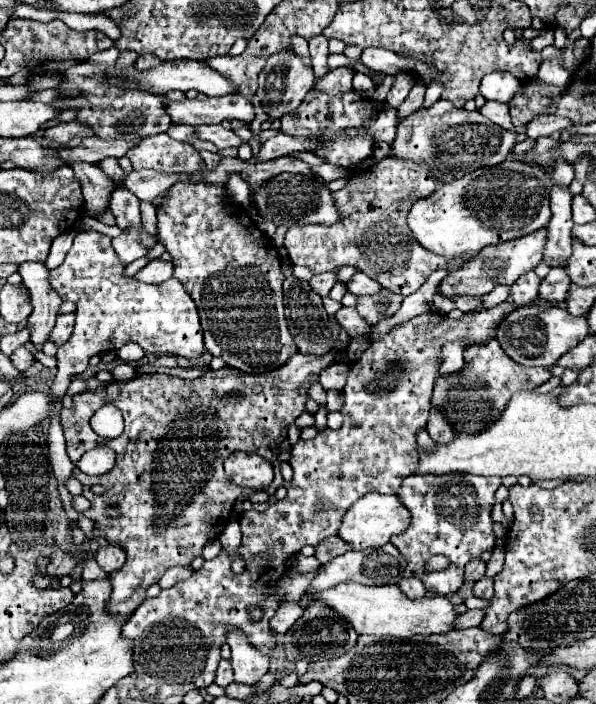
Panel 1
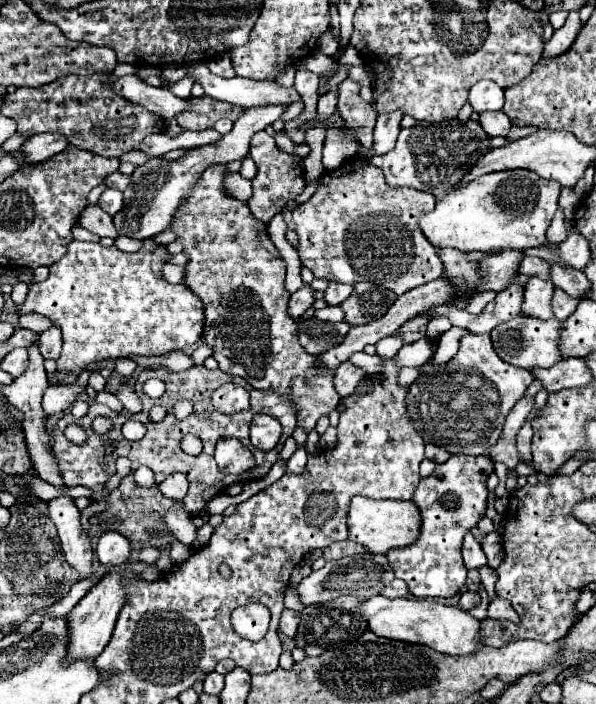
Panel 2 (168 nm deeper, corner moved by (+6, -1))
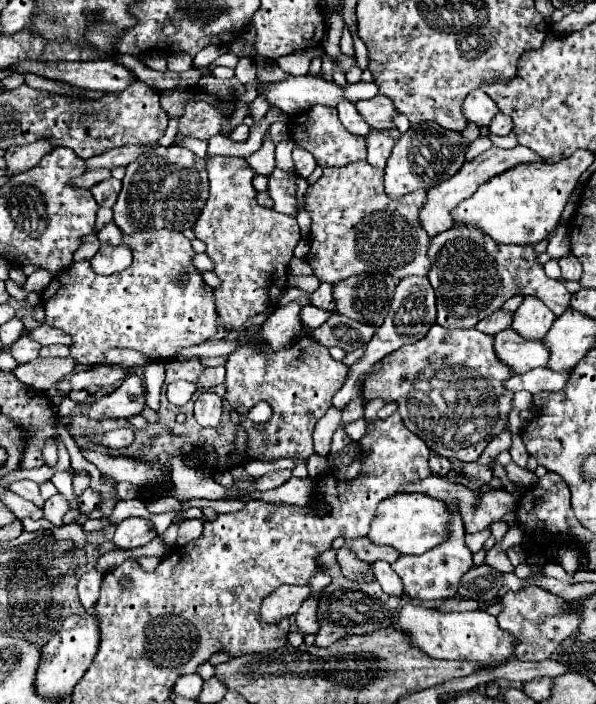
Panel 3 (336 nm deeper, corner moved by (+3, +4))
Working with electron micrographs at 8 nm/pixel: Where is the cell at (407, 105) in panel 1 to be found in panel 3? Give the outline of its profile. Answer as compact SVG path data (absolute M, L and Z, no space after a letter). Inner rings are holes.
M373 130L367 136L367 162L373 168L383 170L397 138L399 138L397 130L383 130L383 132L381 130Z

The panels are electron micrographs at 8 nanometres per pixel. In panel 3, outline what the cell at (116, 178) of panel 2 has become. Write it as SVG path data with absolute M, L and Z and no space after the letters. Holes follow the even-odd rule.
M89 170L89 172L83 172L81 176L69 180L69 184L77 186L77 188L91 188L91 186L95 186L97 182L101 182L101 180L109 178L109 176L111 176L109 170Z

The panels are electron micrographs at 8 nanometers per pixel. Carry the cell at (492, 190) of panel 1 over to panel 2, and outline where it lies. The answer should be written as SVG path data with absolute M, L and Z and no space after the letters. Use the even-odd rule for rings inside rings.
M512 169L512 171L498 171L482 175L462 187L456 187L454 191L448 191L442 199L436 201L436 207L420 217L420 231L424 237L436 247L452 247L458 251L496 251L496 249L528 249L528 247L540 247L542 239L546 239L546 229L554 217L554 211L558 207L558 195L560 195L558 183L546 181L538 177L532 171L526 169Z

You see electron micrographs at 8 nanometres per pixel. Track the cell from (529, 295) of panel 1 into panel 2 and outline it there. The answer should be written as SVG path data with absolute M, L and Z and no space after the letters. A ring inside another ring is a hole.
M514 281L512 285L508 285L504 291L500 291L496 295L494 301L490 301L484 311L476 317L472 317L470 313L456 309L456 307L436 307L432 309L432 317L448 317L456 327L464 327L470 333L490 333L498 323L510 321L512 317L516 317L522 311L522 295L524 295L524 287Z

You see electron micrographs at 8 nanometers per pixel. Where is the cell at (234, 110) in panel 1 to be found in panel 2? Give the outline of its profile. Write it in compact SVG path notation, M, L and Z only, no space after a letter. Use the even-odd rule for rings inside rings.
M110 75L110 81L114 83L116 91L122 91L122 95L126 95L126 99L146 107L148 111L154 111L164 121L174 121L180 113L190 109L190 99L178 99L174 93L162 87L160 89L150 87L142 83L136 75L120 77L120 79L114 79Z

